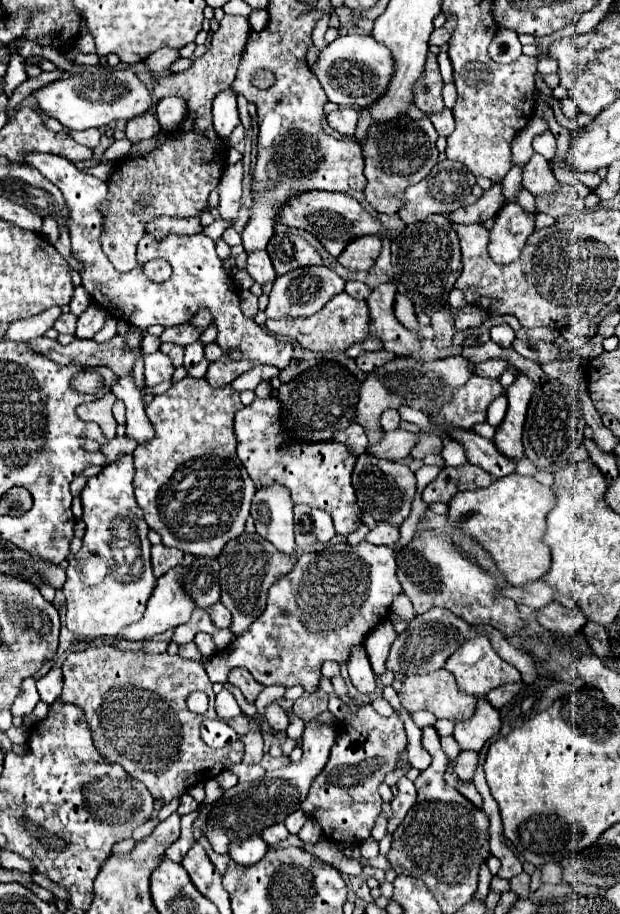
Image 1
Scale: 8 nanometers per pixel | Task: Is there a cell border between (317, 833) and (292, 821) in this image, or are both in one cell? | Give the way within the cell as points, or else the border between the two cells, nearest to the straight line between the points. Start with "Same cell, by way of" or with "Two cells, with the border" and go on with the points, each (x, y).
Two cells, with the border (297, 835), (299, 833), (299, 830), (301, 830), (301, 828), (303, 828), (303, 826), (307, 823), (308, 817)

